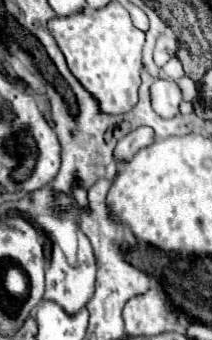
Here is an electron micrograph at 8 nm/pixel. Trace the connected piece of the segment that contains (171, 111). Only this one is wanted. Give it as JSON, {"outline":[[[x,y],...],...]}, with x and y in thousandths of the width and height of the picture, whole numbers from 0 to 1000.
{"outline":[[[736,229],[708,253],[717,318],[764,347],[821,347],[840,335],[840,306],[858,300],[849,253],[792,229]]]}

